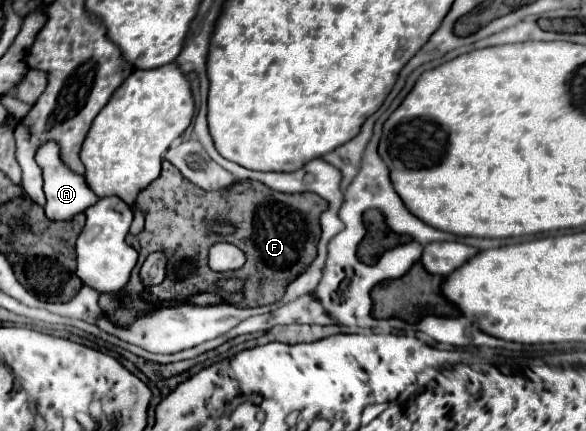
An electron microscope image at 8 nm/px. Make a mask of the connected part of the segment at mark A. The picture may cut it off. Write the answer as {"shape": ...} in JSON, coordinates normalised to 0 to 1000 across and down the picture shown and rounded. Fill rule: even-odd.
{"shape":[[[78,327],[61,346],[61,378],[72,392],[72,415],[75,415],[75,448],[78,448],[78,503],[85,513],[116,513],[133,494],[143,494],[154,476],[160,476],[167,466],[167,457],[160,452],[160,443],[154,443],[143,406],[133,406],[126,397],[119,397],[106,369],[102,369],[102,341],[92,327]]]}

